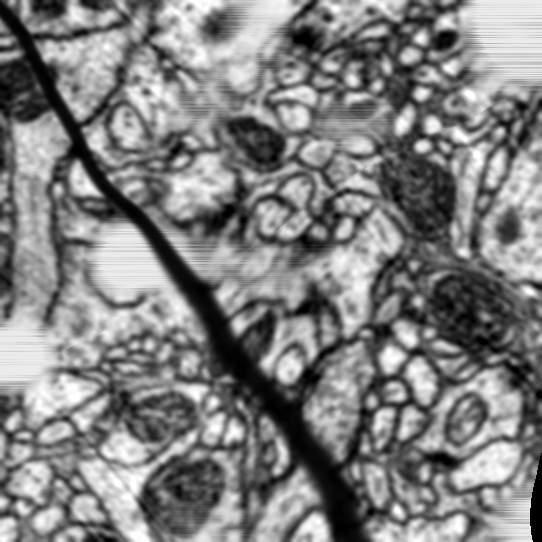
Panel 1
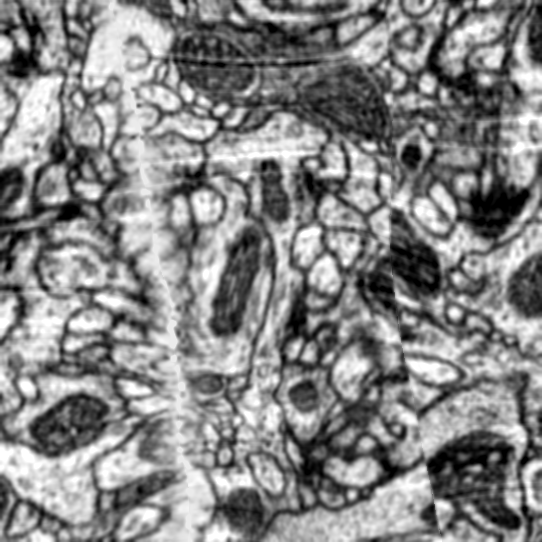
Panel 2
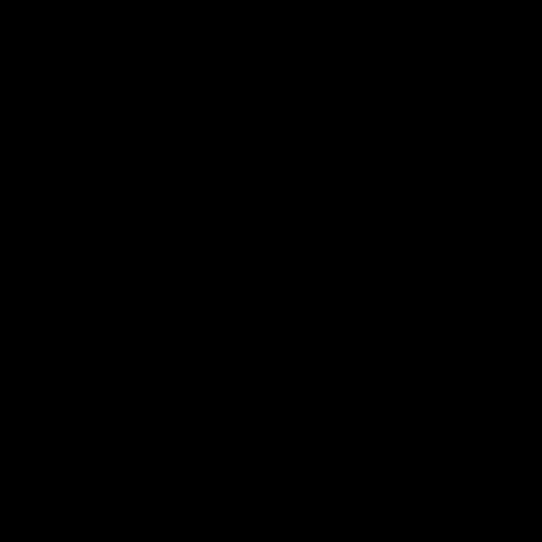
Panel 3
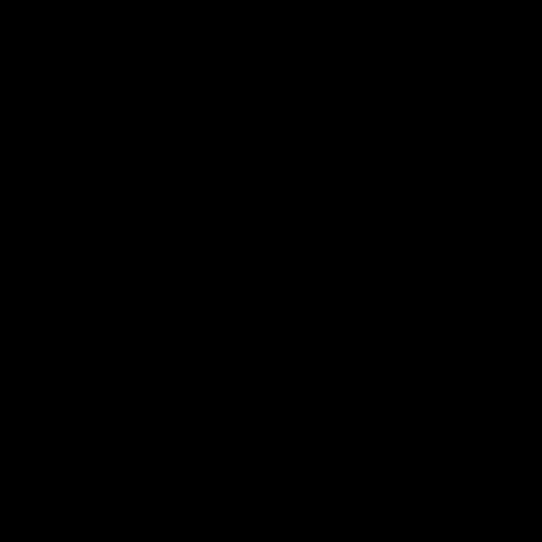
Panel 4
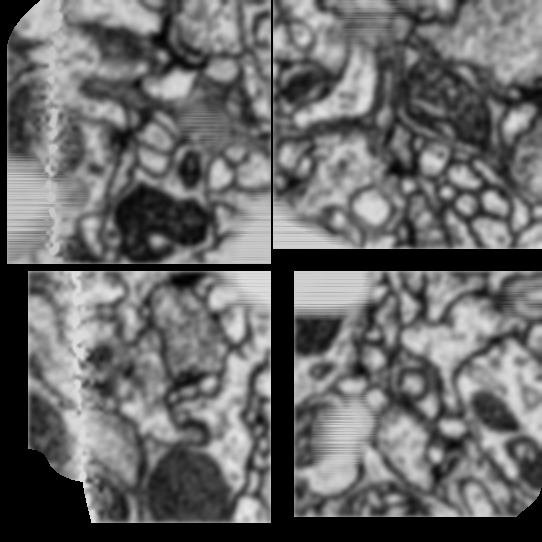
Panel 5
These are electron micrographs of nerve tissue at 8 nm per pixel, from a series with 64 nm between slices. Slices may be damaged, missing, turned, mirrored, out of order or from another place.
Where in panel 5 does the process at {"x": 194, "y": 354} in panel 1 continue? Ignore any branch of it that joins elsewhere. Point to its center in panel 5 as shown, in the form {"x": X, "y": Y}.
{"x": 266, "y": 383}

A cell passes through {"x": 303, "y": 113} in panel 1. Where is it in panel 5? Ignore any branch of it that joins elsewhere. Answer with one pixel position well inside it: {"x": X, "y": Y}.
{"x": 157, "y": 164}

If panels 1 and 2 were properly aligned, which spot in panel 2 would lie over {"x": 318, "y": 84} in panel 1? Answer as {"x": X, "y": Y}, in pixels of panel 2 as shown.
{"x": 451, "y": 191}

